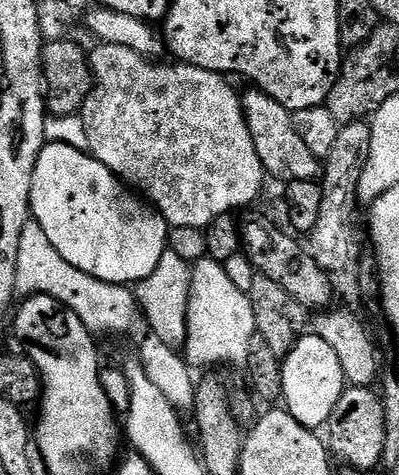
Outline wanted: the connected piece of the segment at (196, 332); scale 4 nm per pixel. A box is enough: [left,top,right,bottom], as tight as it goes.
[184,259,256,370]

